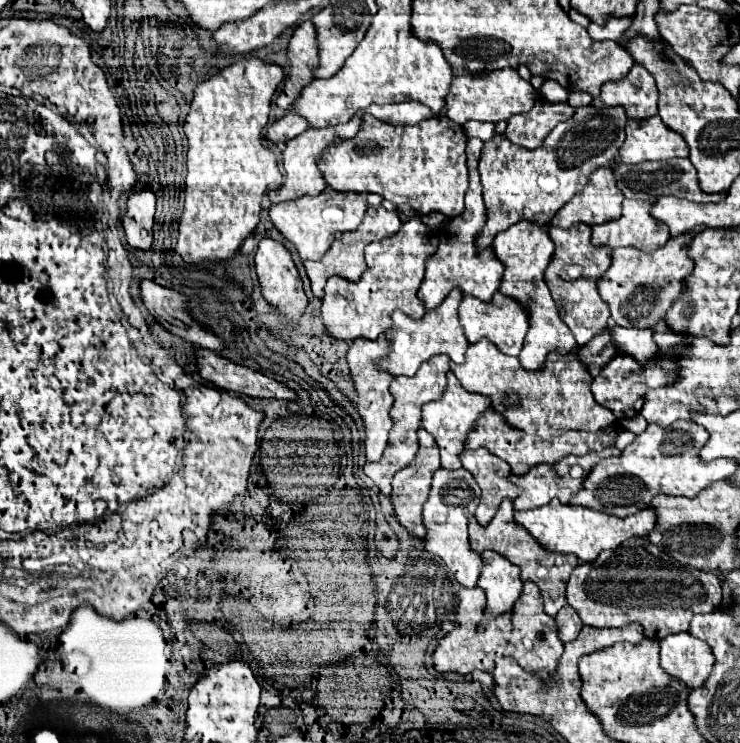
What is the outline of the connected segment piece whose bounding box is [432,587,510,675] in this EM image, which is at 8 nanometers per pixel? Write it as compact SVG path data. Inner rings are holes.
M480 587L474 589L460 589L458 591L458 609L456 609L456 621L454 629L448 631L436 645L432 657L434 657L434 669L438 673L458 673L458 675L470 675L476 669L478 671L492 671L494 659L504 655L504 649L508 645L506 637L510 637L510 625L508 623L492 623L484 631L476 631L478 621L484 615L486 607L486 595Z

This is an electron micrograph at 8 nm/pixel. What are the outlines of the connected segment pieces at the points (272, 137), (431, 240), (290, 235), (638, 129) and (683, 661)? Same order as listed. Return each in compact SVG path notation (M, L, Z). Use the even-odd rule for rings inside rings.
M290 113L284 119L280 119L280 121L276 121L274 125L268 127L266 139L272 141L272 143L276 143L276 145L280 145L280 143L284 143L288 139L294 139L296 135L300 135L306 129L308 129L308 121L302 119L296 113Z
M412 217L406 221L398 233L370 243L366 247L366 273L362 273L362 279L358 283L330 277L324 287L322 297L322 321L326 335L338 341L350 341L350 339L378 339L380 333L390 329L392 319L390 315L400 309L408 317L420 319L426 311L422 301L418 301L416 291L424 279L424 263L428 257L434 255L438 247L438 235L434 229L426 227L418 217Z
M328 189L316 197L304 195L296 201L272 205L270 219L274 227L282 233L282 237L296 247L300 259L306 261L306 259L320 259L332 245L336 231L354 231L362 223L364 211L366 211L364 195L346 193L340 197L340 193Z
M658 115L638 123L626 123L626 141L620 147L620 159L624 163L642 163L642 161L666 161L672 157L686 157L686 141L670 131Z
M676 633L660 641L660 663L670 677L688 689L698 689L712 673L714 655L704 641L690 633Z

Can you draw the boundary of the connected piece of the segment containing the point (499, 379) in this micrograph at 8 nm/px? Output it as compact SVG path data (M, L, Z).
M480 339L468 347L466 361L462 365L450 363L450 369L466 391L490 397L492 409L502 413L508 425L542 439L550 439L564 431L600 431L610 427L616 419L610 409L604 409L594 401L590 393L592 377L578 361L576 353L570 353L570 357L550 353L544 369L526 371L518 365L516 357L508 357L490 341Z

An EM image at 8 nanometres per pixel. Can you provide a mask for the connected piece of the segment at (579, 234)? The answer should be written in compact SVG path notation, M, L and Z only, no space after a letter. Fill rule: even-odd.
M574 225L570 229L550 227L548 235L554 241L556 249L550 259L550 265L546 267L544 279L546 279L548 289L558 305L562 321L570 327L578 345L582 347L594 335L598 335L606 329L606 321L610 317L608 305L598 295L596 283L602 277L602 273L606 273L606 267L610 267L612 251L608 247L594 247L590 243L590 227L588 225Z

